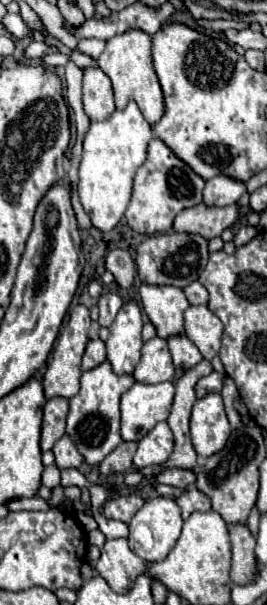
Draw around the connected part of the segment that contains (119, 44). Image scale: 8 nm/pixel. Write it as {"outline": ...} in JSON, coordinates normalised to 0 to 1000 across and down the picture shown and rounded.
{"outline":[[[479,50],[449,60],[412,63],[397,69],[397,83],[367,96],[367,109],[419,132],[442,182],[464,182],[472,172],[487,165],[502,165],[562,208],[577,208],[614,192],[614,185],[622,185],[614,152],[599,145],[599,132],[584,126],[584,116],[569,106],[569,63],[547,53]]]}

